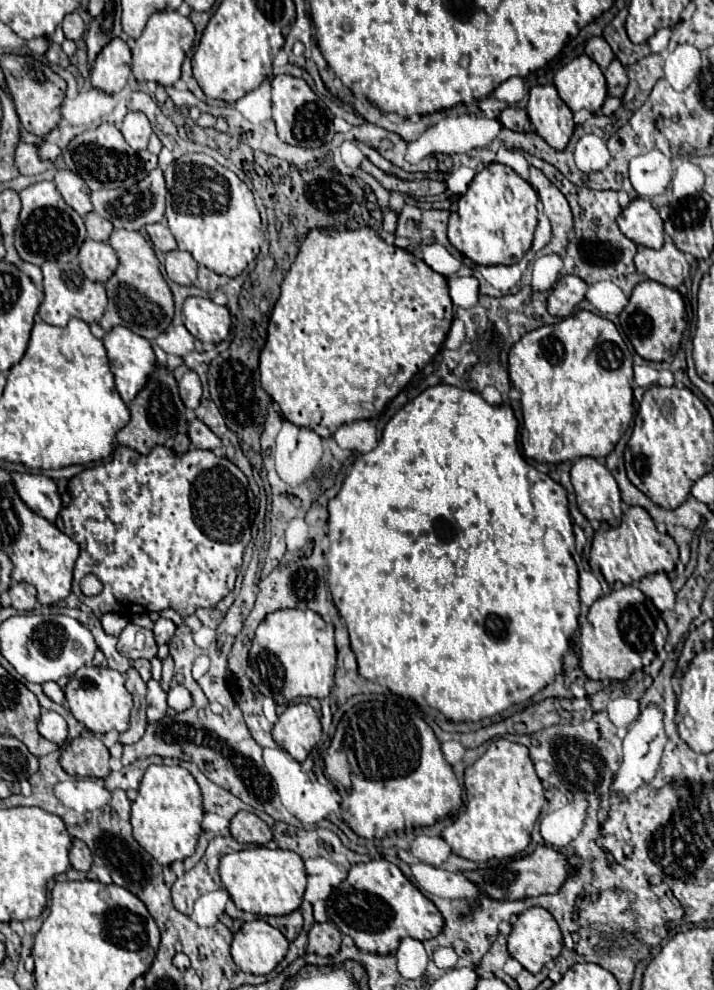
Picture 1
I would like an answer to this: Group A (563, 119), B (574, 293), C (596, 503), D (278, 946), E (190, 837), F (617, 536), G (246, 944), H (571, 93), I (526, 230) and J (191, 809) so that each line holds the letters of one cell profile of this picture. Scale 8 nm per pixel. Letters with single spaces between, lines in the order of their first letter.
A
B
C
D G
E J
F
H
I

